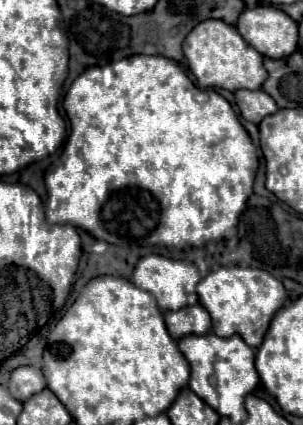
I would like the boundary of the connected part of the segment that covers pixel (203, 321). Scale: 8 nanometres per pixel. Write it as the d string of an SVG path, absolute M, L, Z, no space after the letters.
M201 305L183 307L179 311L165 311L163 317L173 339L181 339L185 335L205 335L211 329L209 313Z

